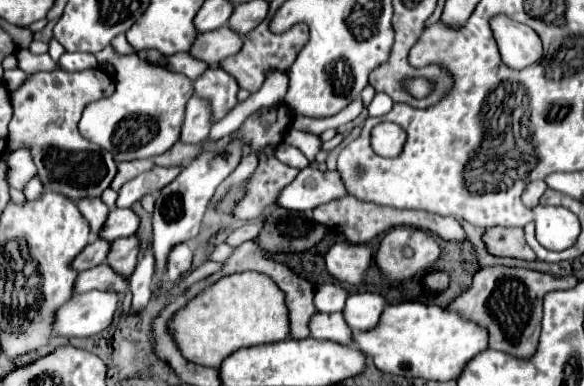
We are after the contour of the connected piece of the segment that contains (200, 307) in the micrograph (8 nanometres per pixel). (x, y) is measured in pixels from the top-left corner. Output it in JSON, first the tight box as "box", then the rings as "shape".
{"box":[169,273,289,367],"shape":[[[233,273],[203,289],[169,321],[169,335],[181,355],[191,363],[219,367],[225,357],[241,347],[275,343],[289,337],[285,297],[279,287],[261,273]]]}

